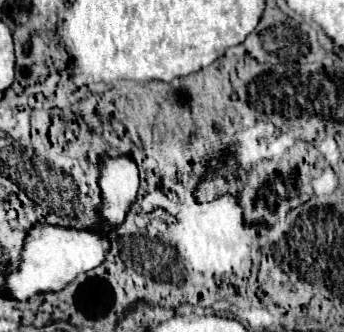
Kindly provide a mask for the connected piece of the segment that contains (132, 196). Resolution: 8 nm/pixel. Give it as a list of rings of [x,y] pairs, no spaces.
[[[102,156],[102,162],[104,168],[100,174],[100,188],[104,194],[104,202],[100,206],[100,214],[104,226],[100,232],[108,232],[126,218],[130,204],[136,200],[138,168],[128,156]]]

